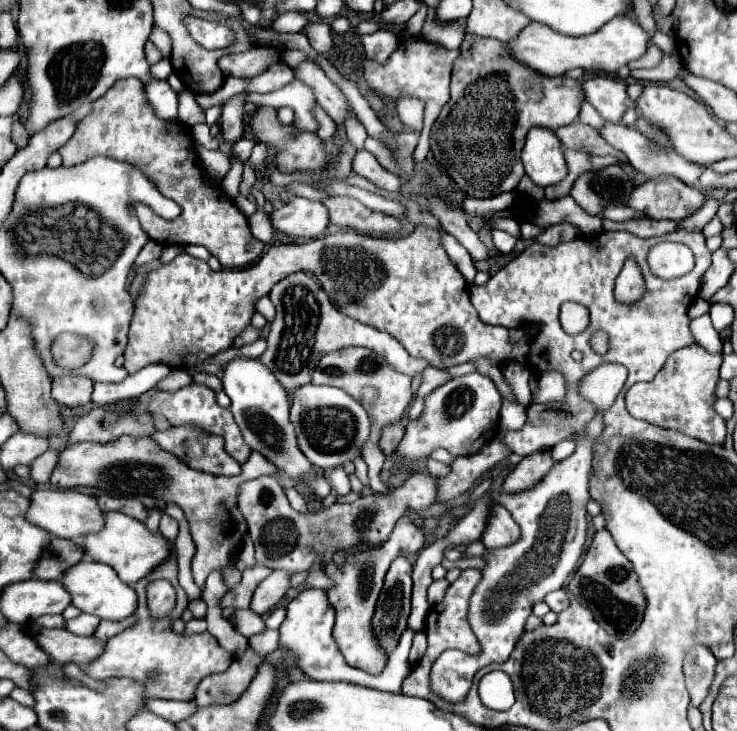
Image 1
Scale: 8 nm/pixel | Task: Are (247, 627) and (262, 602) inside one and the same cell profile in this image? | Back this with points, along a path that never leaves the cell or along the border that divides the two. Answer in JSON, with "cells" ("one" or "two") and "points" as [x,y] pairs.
{"cells":"two","points":[[250,609],[254,610],[257,614],[260,614],[261,616],[265,616]]}

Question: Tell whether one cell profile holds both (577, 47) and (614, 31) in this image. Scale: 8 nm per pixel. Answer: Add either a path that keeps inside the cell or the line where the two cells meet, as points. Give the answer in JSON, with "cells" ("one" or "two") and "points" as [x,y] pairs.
{"cells":"one","points":[[595,48]]}

